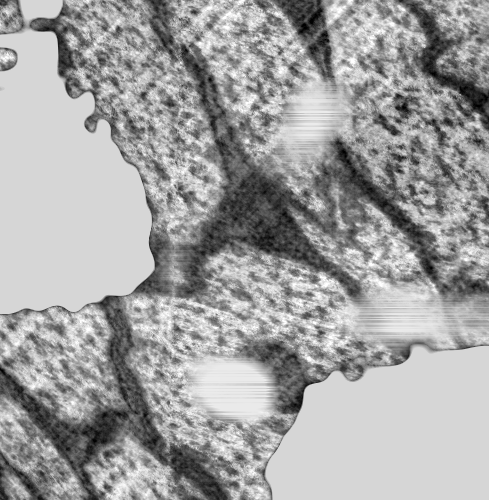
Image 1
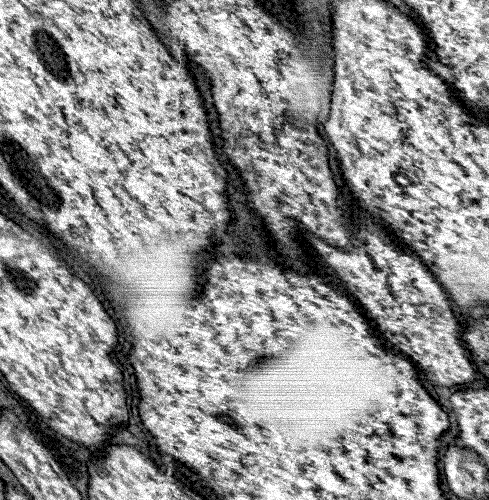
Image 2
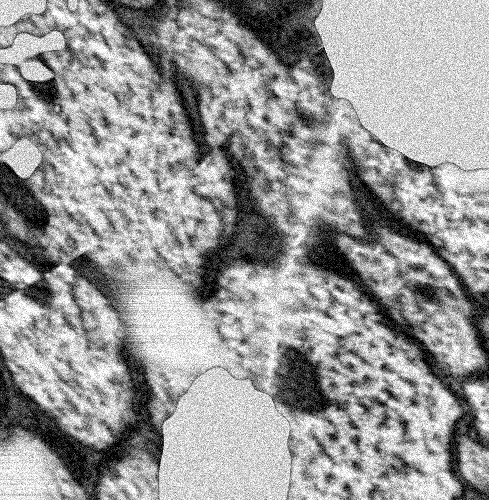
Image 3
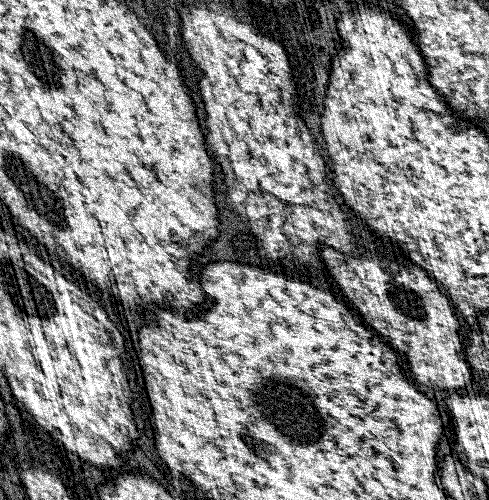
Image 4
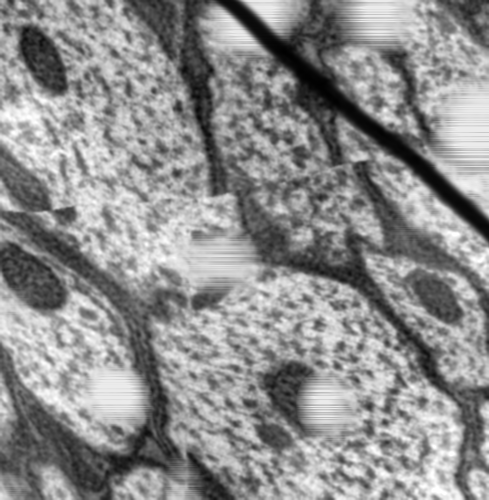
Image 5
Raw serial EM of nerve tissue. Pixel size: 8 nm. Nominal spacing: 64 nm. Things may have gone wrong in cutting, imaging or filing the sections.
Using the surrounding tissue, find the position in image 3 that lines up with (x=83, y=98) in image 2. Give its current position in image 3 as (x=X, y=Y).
(x=71, y=113)

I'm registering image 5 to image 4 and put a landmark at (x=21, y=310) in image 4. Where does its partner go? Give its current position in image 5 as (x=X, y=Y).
(x=27, y=297)

